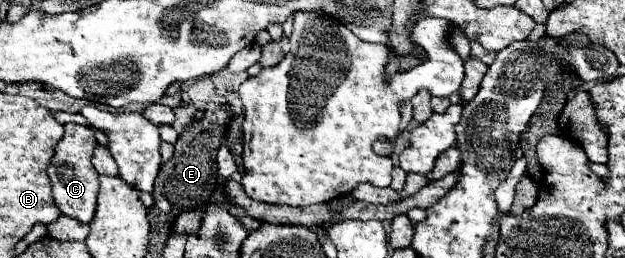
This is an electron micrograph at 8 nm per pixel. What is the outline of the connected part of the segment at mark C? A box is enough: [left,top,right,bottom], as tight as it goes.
[48,125,100,223]

